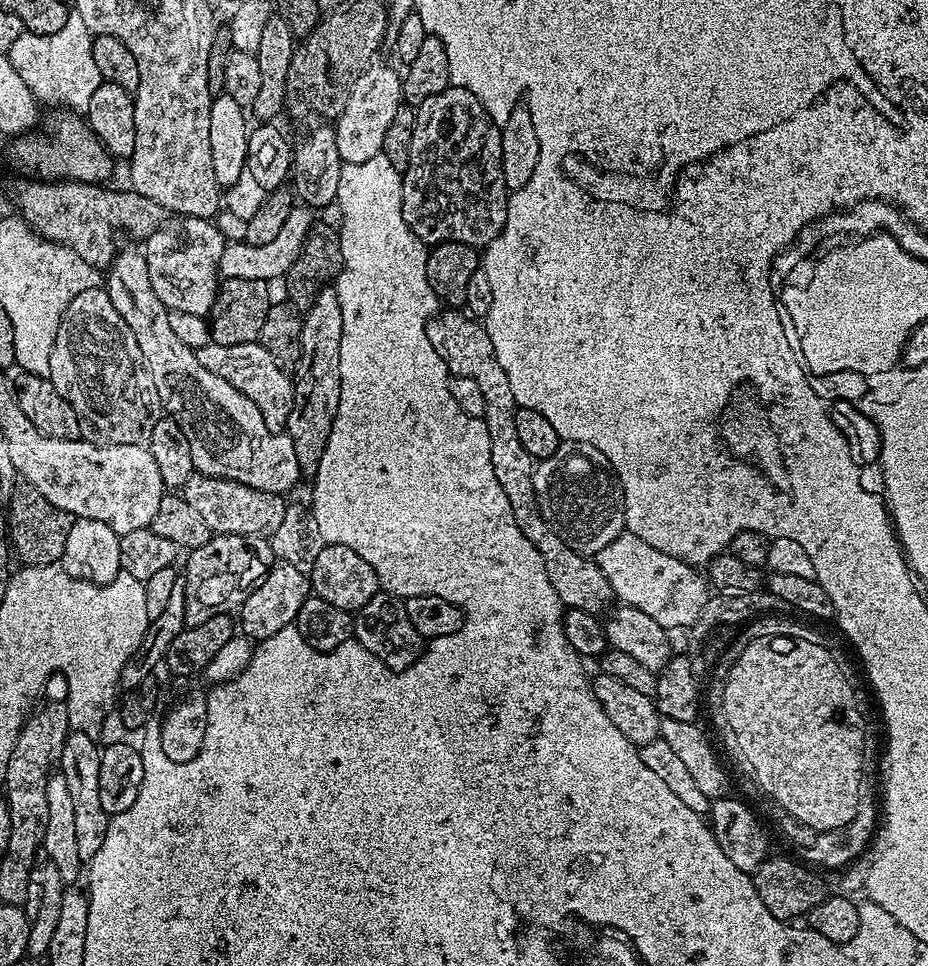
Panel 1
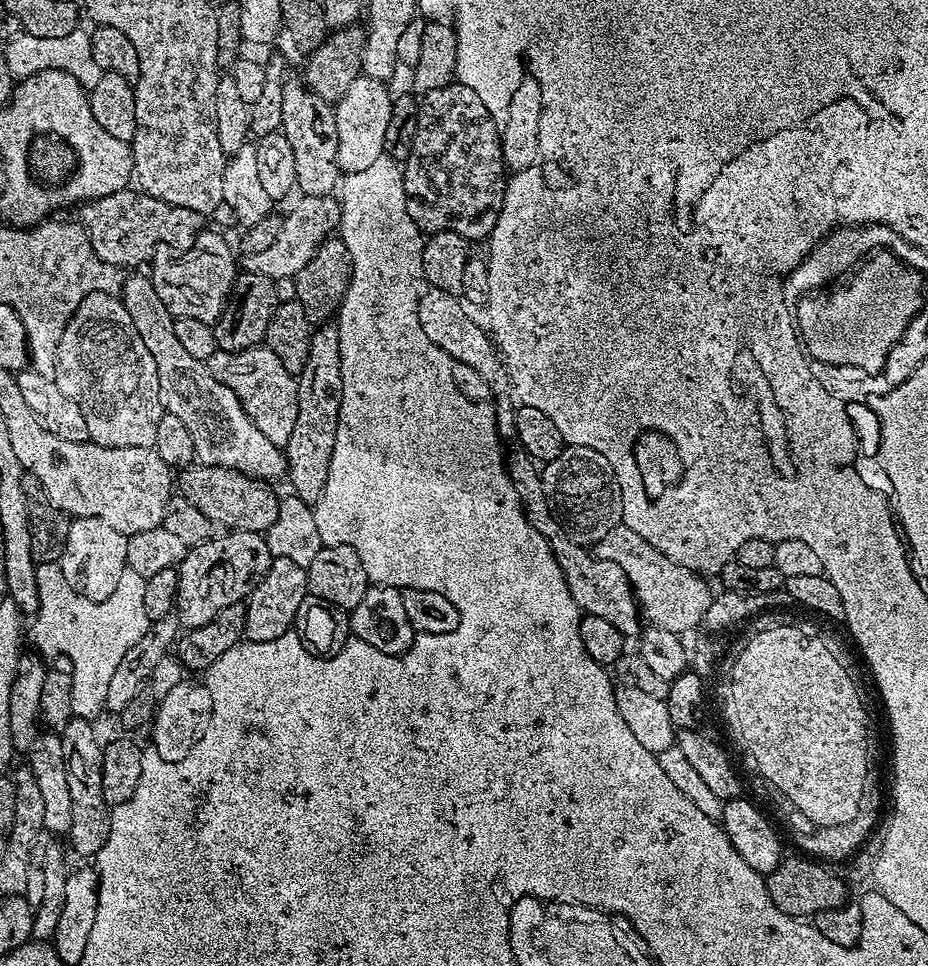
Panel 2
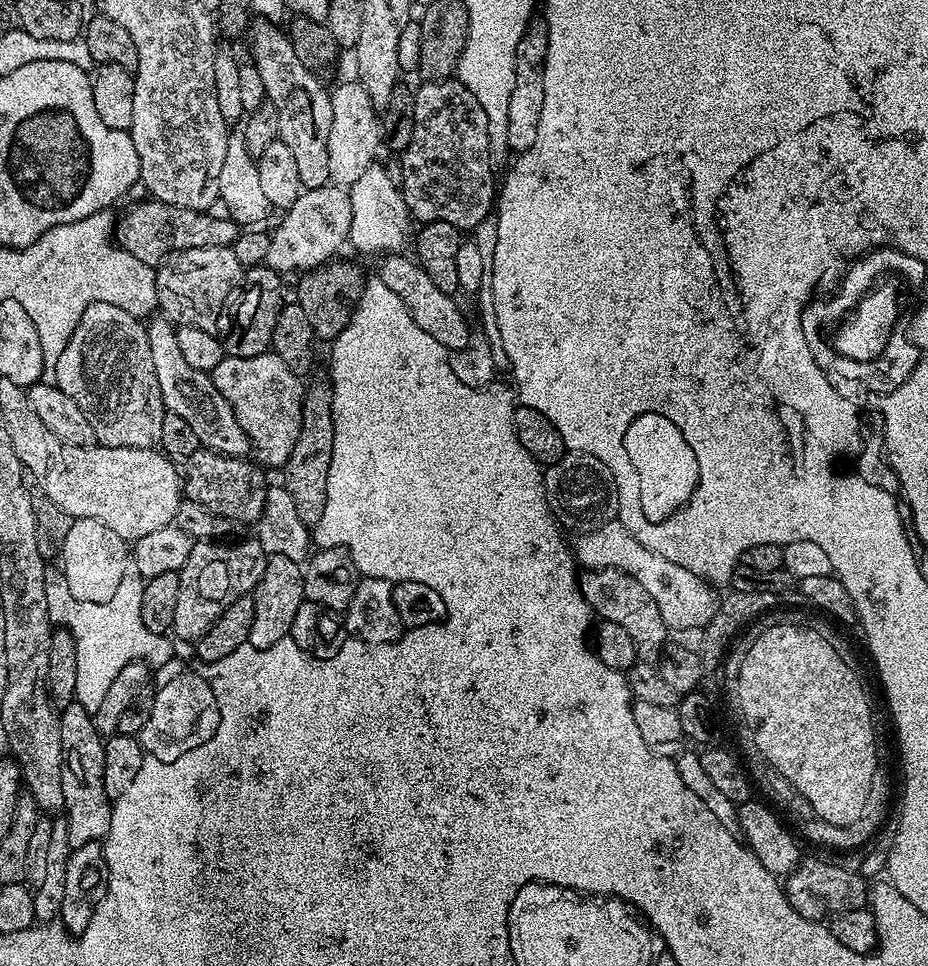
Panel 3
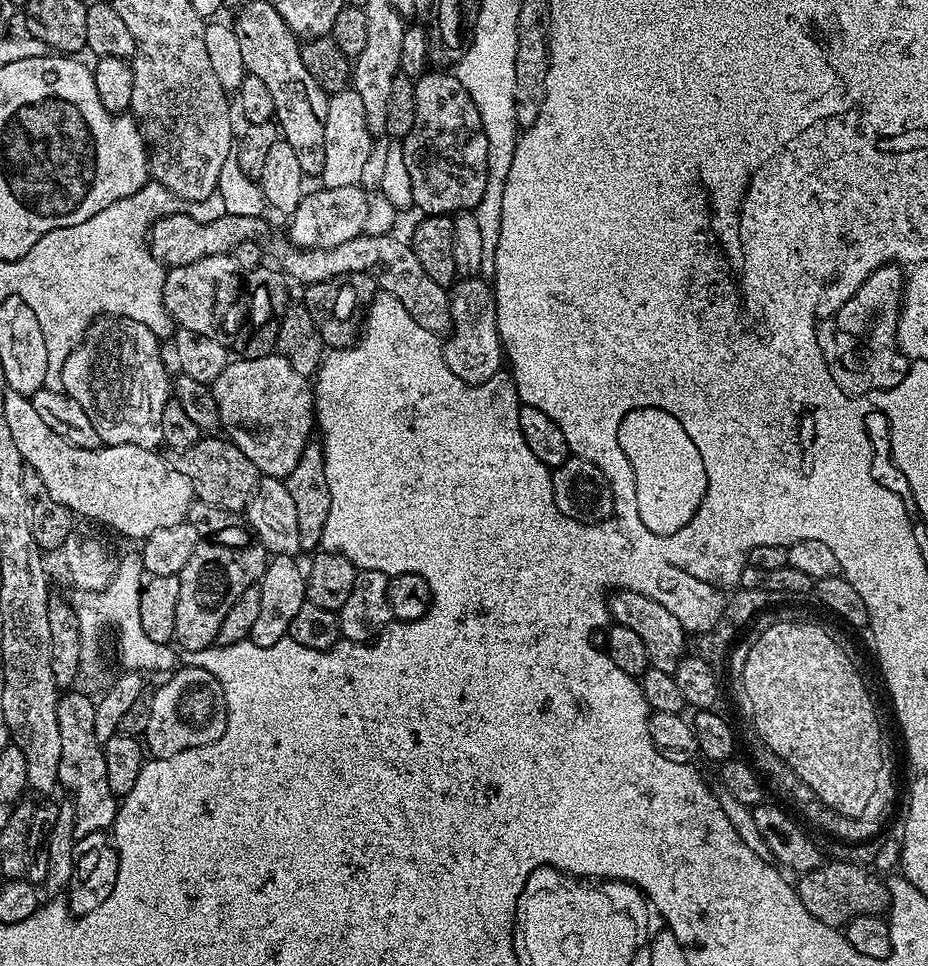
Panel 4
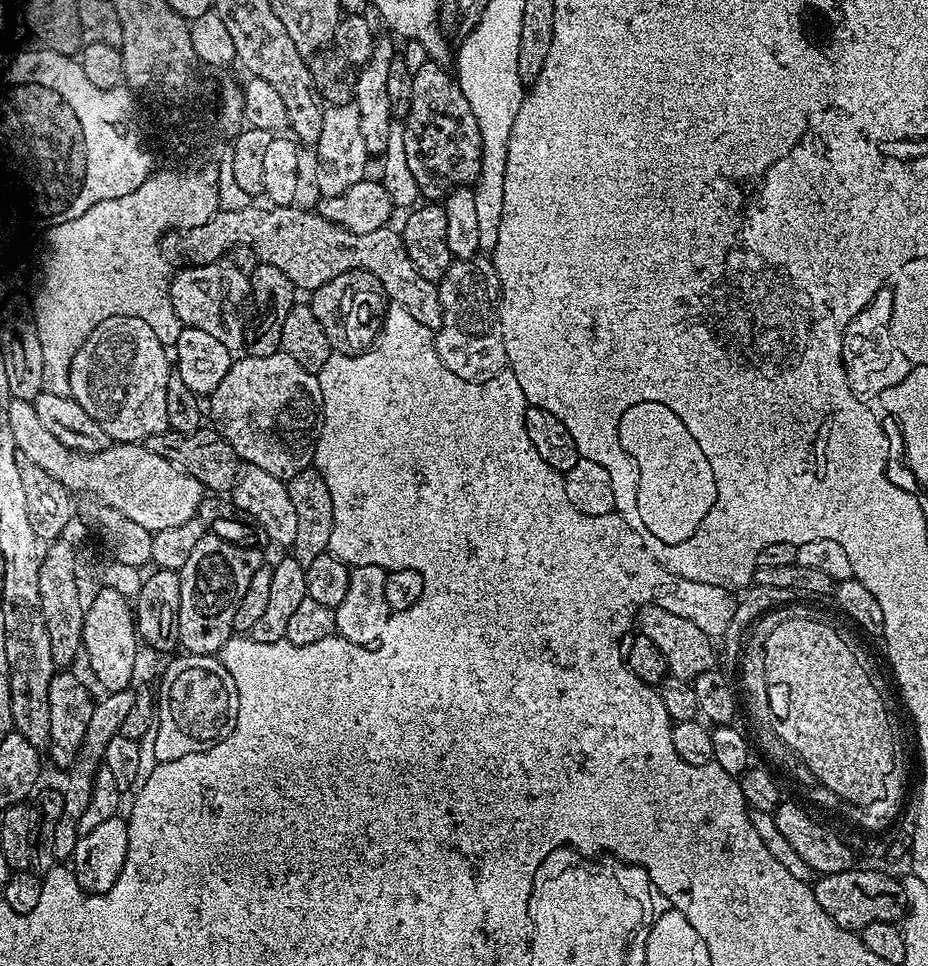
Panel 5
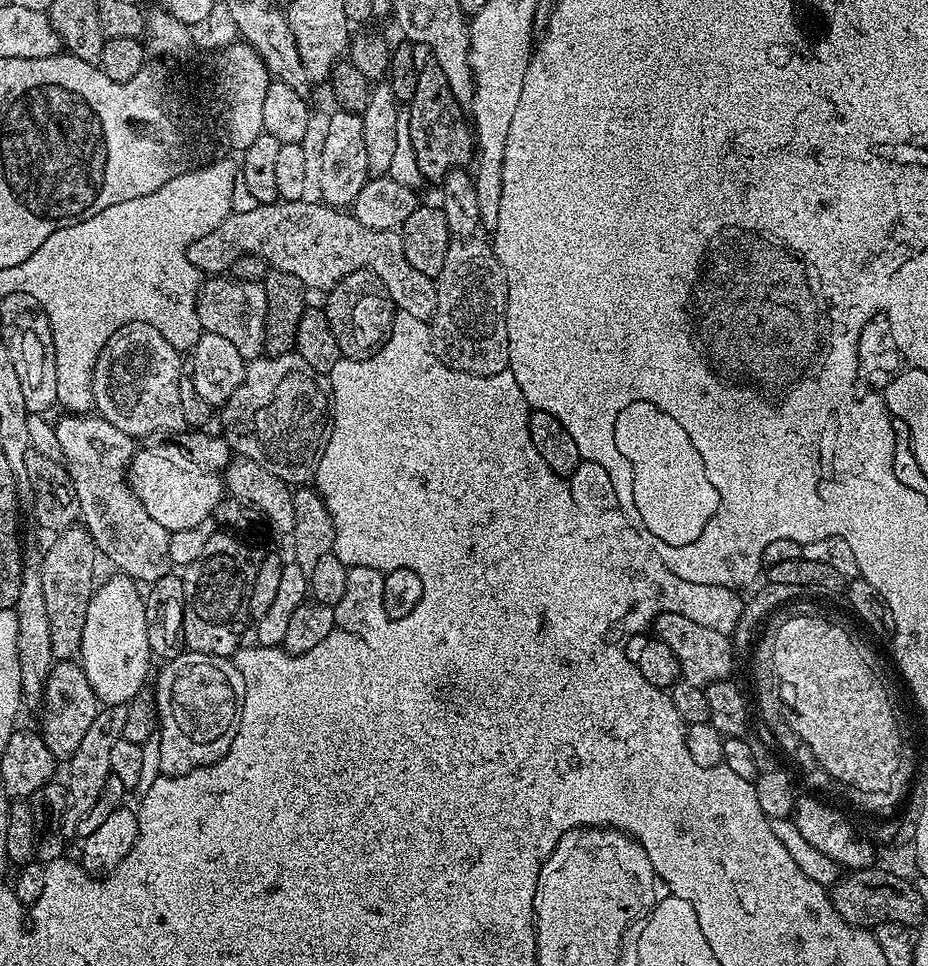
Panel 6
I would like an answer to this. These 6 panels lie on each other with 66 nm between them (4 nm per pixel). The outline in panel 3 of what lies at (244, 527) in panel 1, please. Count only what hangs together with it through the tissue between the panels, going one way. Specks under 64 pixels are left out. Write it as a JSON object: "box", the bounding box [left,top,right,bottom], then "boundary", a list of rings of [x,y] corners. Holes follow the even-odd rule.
{"box":[182,446,270,522],"boundary":[[[201,446],[194,454],[183,457],[182,492],[187,499],[198,502],[216,516],[230,518],[234,522],[240,520],[255,522],[264,515],[270,487],[270,481],[264,477],[263,471],[265,472],[265,469],[251,459],[227,456]]]}

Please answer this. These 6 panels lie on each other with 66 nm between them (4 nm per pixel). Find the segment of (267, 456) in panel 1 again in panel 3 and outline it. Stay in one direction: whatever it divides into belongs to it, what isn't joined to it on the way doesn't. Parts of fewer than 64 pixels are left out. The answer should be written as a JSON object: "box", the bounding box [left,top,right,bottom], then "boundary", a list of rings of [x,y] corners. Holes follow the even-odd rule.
{"box":[146,314,250,457],"boundary":[[[156,314],[147,321],[146,327],[150,342],[150,359],[154,361],[154,374],[158,374],[158,390],[164,399],[165,409],[178,414],[178,418],[184,419],[190,425],[190,430],[194,430],[201,446],[227,456],[247,457],[250,445],[242,426],[238,426],[238,418],[234,418],[230,402],[222,398],[209,373],[194,370],[194,366],[186,362],[182,349],[178,346],[176,328],[172,321]]]}

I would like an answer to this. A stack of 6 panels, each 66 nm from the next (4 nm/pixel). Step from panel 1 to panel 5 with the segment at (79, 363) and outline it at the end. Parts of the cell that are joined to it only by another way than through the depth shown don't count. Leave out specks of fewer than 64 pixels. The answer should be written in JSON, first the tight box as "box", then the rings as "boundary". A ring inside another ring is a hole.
{"box":[74,318,174,444],"boundary":[[[142,318],[117,319],[100,341],[91,345],[88,369],[74,384],[74,398],[106,430],[109,441],[121,444],[147,442],[159,432],[169,431],[168,383],[174,374],[169,349]]]}

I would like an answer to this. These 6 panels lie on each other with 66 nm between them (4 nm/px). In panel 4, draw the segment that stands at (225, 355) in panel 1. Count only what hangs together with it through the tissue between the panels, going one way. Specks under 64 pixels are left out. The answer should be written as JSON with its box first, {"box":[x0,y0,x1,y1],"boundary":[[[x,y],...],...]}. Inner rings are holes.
{"box":[210,354,317,478],"boundary":[[[273,354],[266,358],[233,359],[210,387],[220,415],[220,428],[228,431],[225,432],[227,439],[236,444],[238,450],[242,450],[242,454],[246,454],[246,458],[250,458],[250,462],[254,462],[264,476],[286,478],[290,470],[298,466],[302,450],[313,439],[312,428],[317,427],[314,388],[309,377],[298,374],[298,370],[294,370],[286,358]]]}

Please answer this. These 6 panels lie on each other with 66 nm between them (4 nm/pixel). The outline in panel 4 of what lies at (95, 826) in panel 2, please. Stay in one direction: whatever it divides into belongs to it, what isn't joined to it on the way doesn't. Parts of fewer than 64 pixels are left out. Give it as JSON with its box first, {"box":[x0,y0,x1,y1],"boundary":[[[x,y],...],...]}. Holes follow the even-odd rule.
{"box":[58,690,118,837],"boundary":[[[68,690],[58,702],[58,731],[62,737],[62,758],[58,762],[59,787],[69,792],[74,806],[74,830],[77,837],[111,829],[116,821],[118,797],[106,782],[106,758],[101,741],[94,734],[96,700],[84,692]]]}

